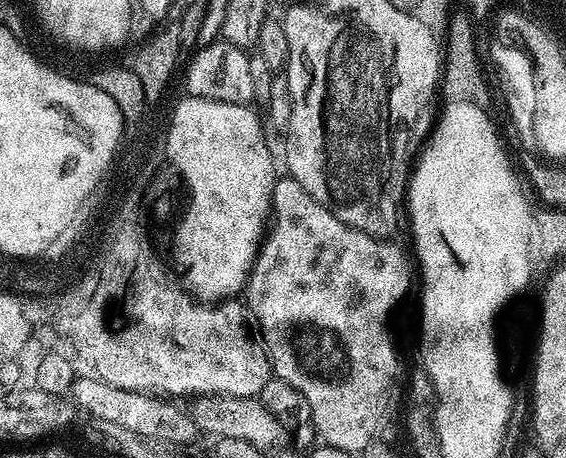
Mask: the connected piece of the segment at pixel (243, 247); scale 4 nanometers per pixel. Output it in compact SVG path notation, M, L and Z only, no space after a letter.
M185 97L185 100L174 109L173 120L169 123L169 131L164 136L165 140L169 142L169 147L173 147L173 159L177 159L177 163L181 163L181 167L185 167L187 186L191 189L191 210L189 210L189 215L185 218L185 227L181 227L181 235L177 235L177 256L181 259L181 263L185 263L185 268L189 271L188 286L198 296L207 301L224 301L236 296L244 288L249 277L249 268L256 258L259 244L263 238L263 232L267 227L267 220L271 215L271 200L275 182L275 174L273 175L274 156L265 143L262 120L259 118L258 112L256 115L252 111L253 109L252 106L244 103L224 103L218 99Z

